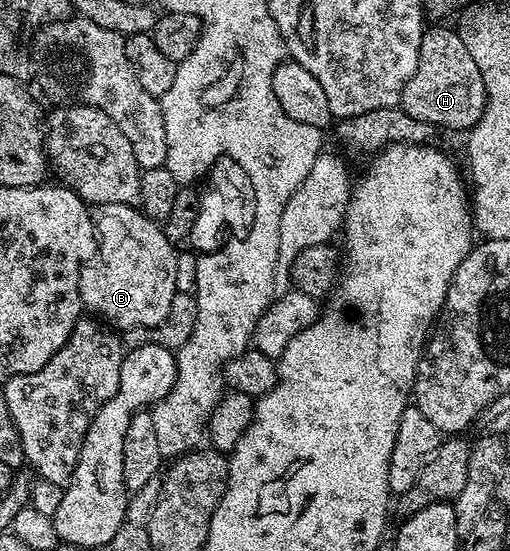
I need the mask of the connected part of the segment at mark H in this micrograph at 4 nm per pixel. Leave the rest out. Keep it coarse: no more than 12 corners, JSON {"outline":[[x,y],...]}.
{"outline":[[433,24],[401,89],[415,120],[468,132],[483,76],[456,29]]}

